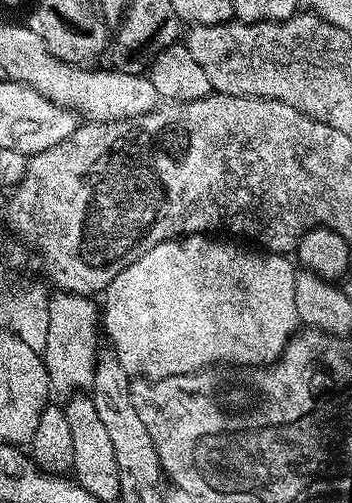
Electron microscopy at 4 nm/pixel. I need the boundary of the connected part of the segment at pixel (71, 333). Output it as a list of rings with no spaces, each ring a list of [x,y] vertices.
[[[59,289],[50,295],[48,334],[42,358],[48,375],[49,394],[58,405],[66,404],[78,390],[91,386],[94,370],[92,319],[98,309],[88,302],[87,298],[73,296],[71,292]]]

